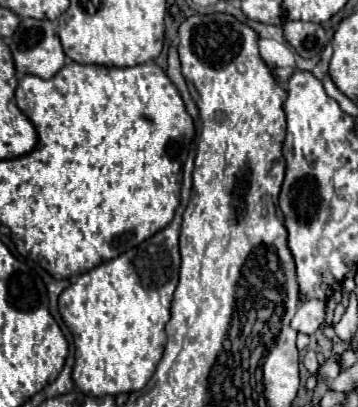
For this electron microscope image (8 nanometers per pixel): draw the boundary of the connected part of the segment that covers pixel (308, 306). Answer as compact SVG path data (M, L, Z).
M312 299L312 301L306 301L298 307L294 319L292 319L292 329L296 329L298 333L306 333L306 335L312 335L314 331L318 331L320 323L324 321L324 303L318 301L318 299Z

